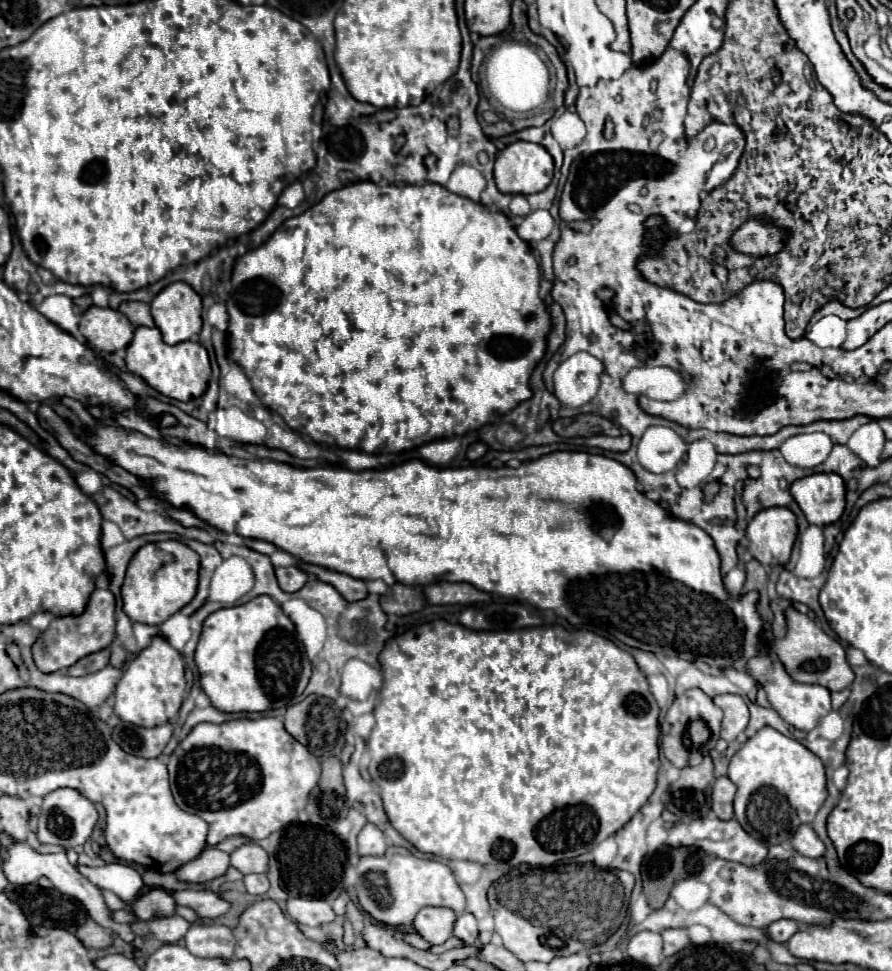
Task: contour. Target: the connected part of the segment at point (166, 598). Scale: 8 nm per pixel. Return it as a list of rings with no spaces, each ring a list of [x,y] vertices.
[[[178,540],[142,546],[130,560],[126,572],[122,588],[124,612],[130,616],[132,622],[160,626],[164,620],[168,620],[174,612],[190,604],[190,600],[194,598],[198,588],[198,568],[200,568],[198,554]]]

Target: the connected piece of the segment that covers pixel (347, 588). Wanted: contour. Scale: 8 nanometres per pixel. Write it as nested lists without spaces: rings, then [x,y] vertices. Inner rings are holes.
[[[304,566],[306,570],[314,572],[322,582],[330,582],[332,586],[336,586],[336,590],[350,602],[354,600],[362,600],[364,596],[368,596],[368,590],[364,586],[364,582],[346,576],[346,574],[338,574],[338,572],[330,572],[326,568],[318,568],[318,566]]]

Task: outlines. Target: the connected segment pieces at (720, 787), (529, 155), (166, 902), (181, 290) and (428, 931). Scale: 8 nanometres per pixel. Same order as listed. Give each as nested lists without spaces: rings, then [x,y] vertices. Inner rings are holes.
[[[728,776],[716,778],[712,786],[712,810],[716,816],[720,816],[720,820],[734,818],[734,810],[732,810],[734,794],[736,794],[736,786],[732,784],[732,780],[728,780]]]
[[[518,140],[518,142],[506,146],[502,152],[498,152],[496,164],[494,164],[494,180],[496,180],[498,190],[504,194],[528,196],[528,194],[542,192],[552,182],[552,174],[554,174],[552,156],[546,152],[544,146],[534,144],[534,142]]]
[[[154,888],[146,896],[142,896],[138,902],[134,902],[132,906],[134,906],[134,912],[140,920],[148,920],[152,916],[170,916],[170,914],[174,914],[176,902],[172,900],[172,896],[166,890]]]
[[[172,282],[152,300],[152,318],[166,344],[192,340],[202,328],[202,300],[186,282]]]
[[[422,908],[414,920],[416,932],[430,944],[444,944],[452,936],[456,914],[450,908]]]

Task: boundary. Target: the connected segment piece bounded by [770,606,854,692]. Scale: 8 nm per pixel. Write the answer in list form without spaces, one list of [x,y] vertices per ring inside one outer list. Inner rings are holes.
[[[792,606],[784,610],[784,618],[786,618],[786,636],[772,640],[770,648],[778,654],[780,662],[784,664],[786,672],[802,684],[820,684],[824,688],[828,688],[830,692],[838,692],[848,688],[854,682],[854,672],[846,660],[846,652],[840,646],[840,642],[836,642],[834,638],[830,638],[822,628],[818,628],[806,614],[800,614],[798,610],[794,610]]]

